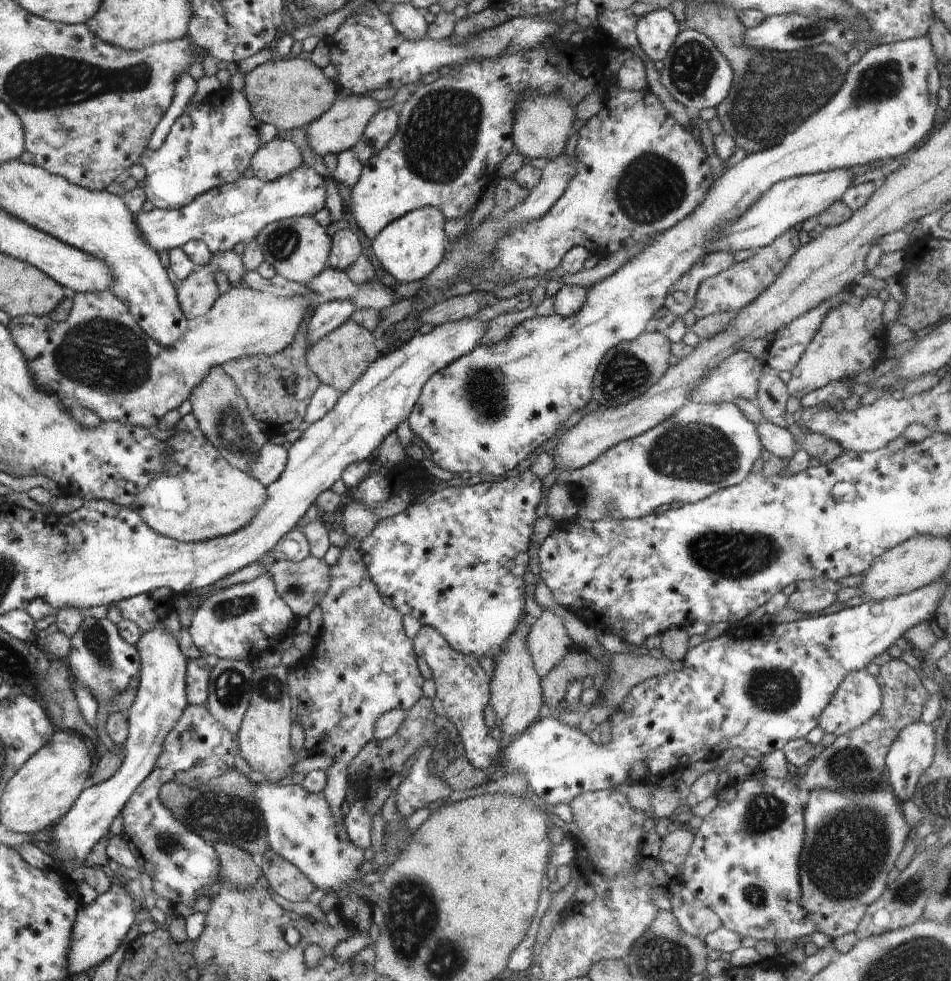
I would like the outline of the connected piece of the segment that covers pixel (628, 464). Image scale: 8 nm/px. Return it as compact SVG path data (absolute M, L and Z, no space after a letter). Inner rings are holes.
M690 401L682 410L678 410L658 426L630 440L619 442L598 456L594 462L576 469L568 476L566 484L570 496L574 496L573 500L576 500L576 516L584 520L637 519L660 508L662 504L694 504L708 498L717 490L739 485L749 476L754 462L764 453L756 425L740 412L736 404L702 404Z

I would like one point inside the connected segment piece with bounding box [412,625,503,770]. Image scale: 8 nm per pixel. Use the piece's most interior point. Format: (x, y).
(463, 689)

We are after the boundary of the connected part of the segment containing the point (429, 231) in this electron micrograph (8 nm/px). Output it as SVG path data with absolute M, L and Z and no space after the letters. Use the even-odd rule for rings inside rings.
M432 206L410 211L380 230L380 234L373 238L373 253L386 272L398 282L410 284L422 280L442 262L447 253L447 237L444 233L446 221L444 214Z

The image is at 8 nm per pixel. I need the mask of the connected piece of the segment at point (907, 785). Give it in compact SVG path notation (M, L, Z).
M921 720L906 726L893 742L886 755L885 763L890 786L892 786L892 790L894 790L898 800L906 801L913 798L920 776L932 764L935 746L934 727L924 724Z

